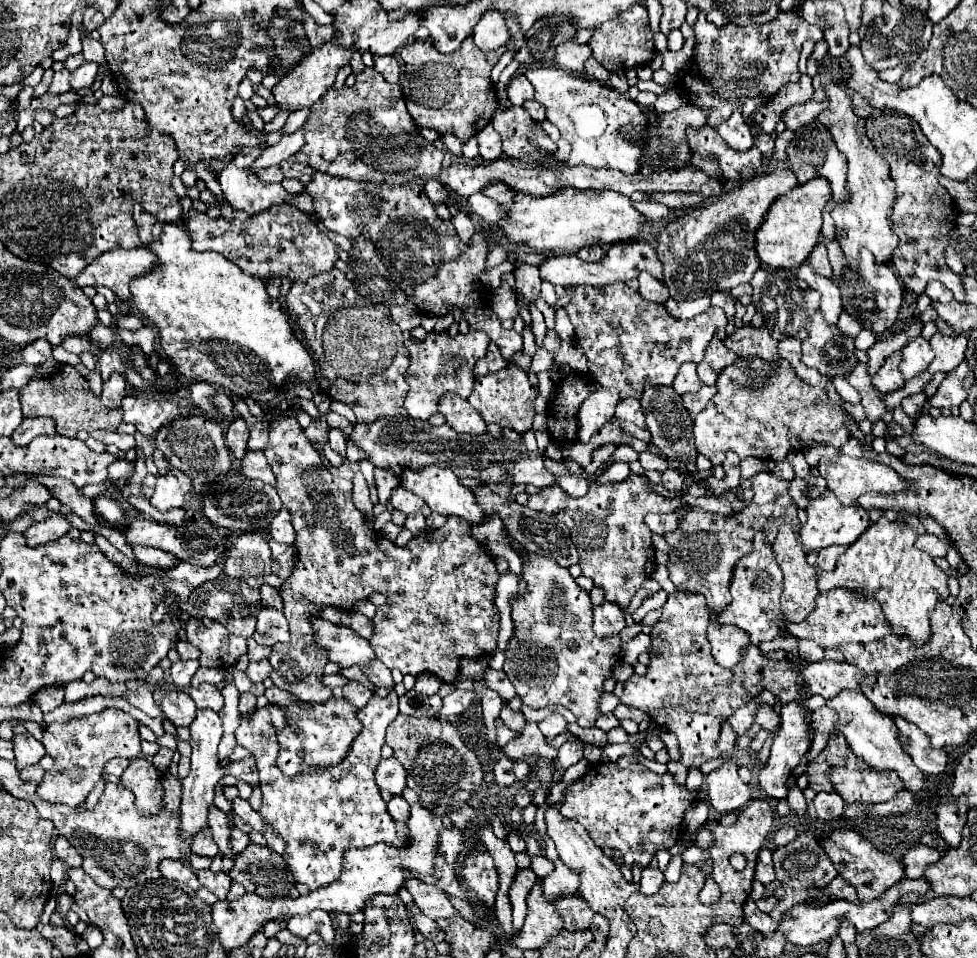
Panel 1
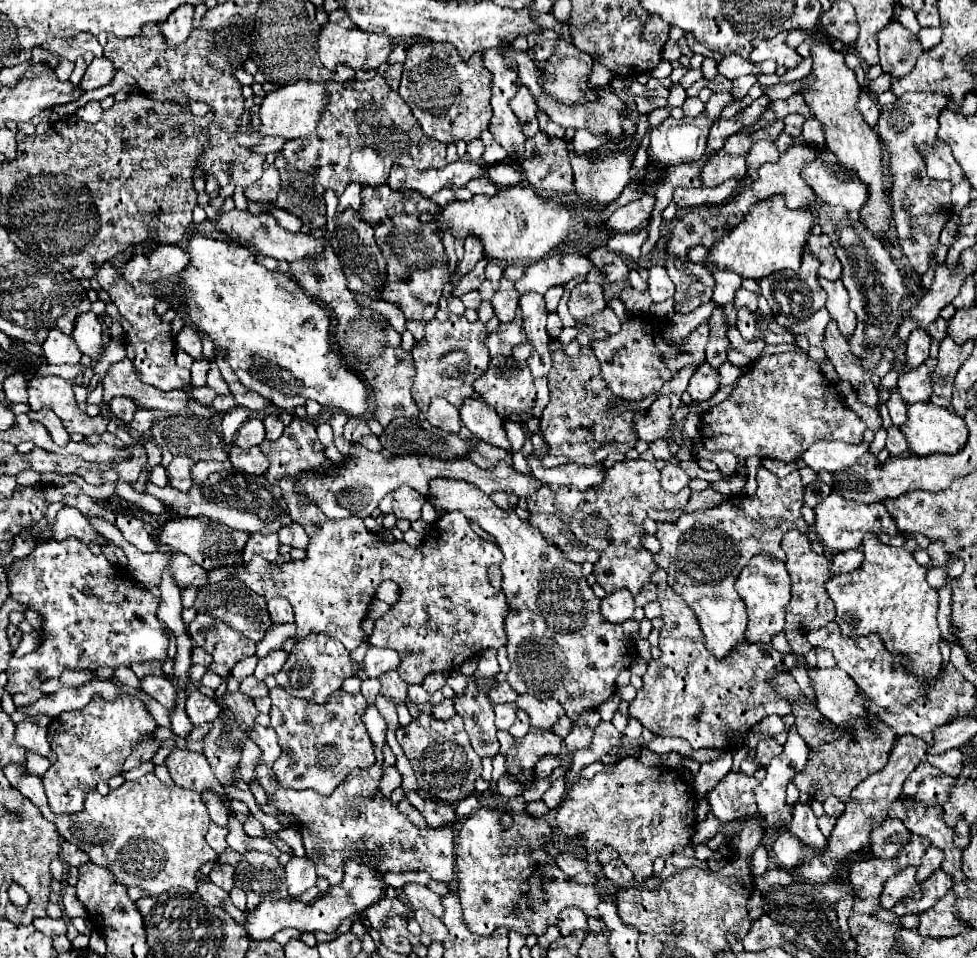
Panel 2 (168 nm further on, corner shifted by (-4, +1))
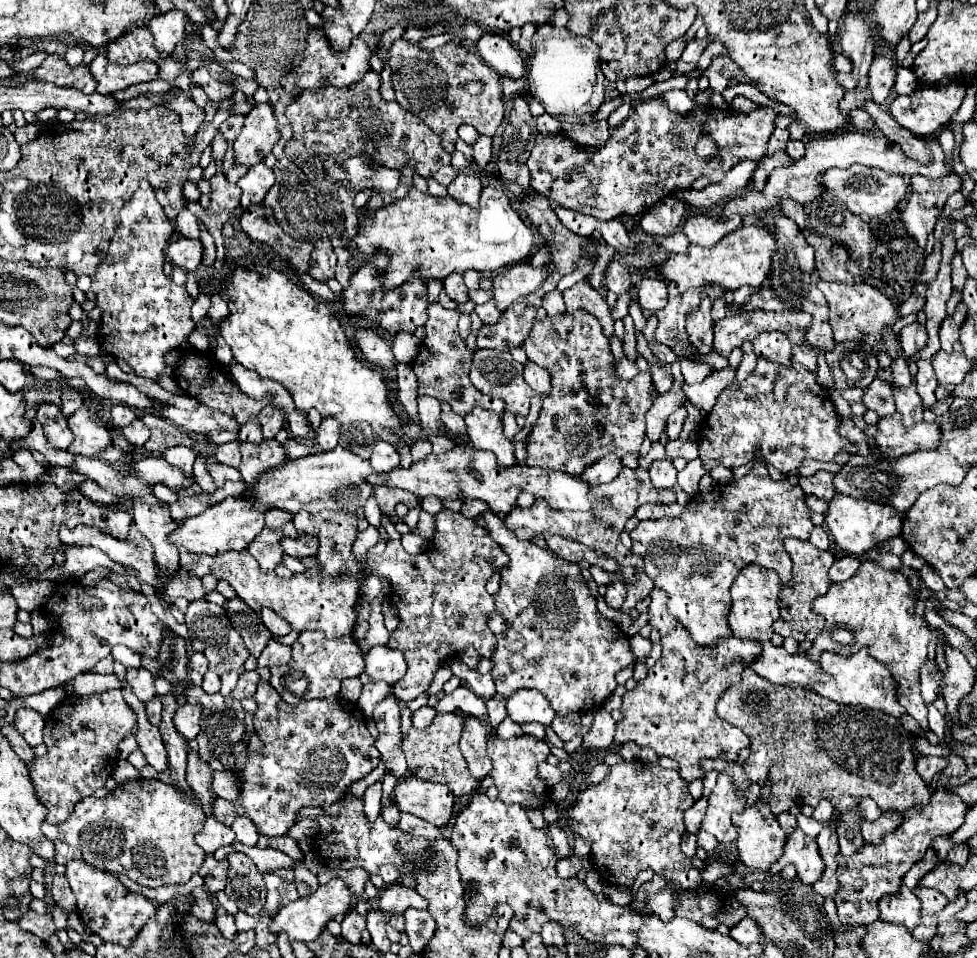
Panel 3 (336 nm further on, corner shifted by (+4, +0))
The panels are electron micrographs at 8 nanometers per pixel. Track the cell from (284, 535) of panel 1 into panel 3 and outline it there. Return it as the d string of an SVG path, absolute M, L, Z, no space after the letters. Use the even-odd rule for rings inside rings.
M300 536L300 538L284 538L282 540L284 552L294 558L308 558L318 552L318 538L316 536Z

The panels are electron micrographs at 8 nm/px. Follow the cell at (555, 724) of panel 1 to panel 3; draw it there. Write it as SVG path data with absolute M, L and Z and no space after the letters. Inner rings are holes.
M518 690L508 698L508 716L516 724L524 722L540 722L550 726L554 720L554 710L550 710L550 702L538 690Z

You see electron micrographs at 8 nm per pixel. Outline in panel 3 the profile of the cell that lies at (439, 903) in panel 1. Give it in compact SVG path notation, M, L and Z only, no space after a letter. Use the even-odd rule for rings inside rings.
M392 884L380 892L378 908L382 912L396 914L396 912L404 912L408 908L426 908L426 900L412 888L406 888L402 884Z

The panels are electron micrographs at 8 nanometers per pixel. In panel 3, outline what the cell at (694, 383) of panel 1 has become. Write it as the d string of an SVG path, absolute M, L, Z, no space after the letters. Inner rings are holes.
M724 368L724 370L714 370L708 378L704 378L698 384L686 384L684 382L684 392L688 396L688 400L700 410L702 418L706 418L712 410L712 406L716 404L718 394L734 382L736 370L734 368Z

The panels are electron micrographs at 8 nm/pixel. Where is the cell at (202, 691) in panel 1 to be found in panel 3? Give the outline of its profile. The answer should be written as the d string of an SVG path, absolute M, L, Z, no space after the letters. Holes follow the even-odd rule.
M184 704L174 714L174 728L186 740L194 740L200 732L200 710L198 704Z

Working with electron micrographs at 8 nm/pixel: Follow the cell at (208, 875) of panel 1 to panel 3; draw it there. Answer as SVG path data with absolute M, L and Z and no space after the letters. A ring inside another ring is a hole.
M208 854L204 864L202 864L202 868L200 868L200 876L204 878L204 886L206 886L206 890L210 894L220 892L226 886L228 862L226 860L214 860L214 856Z

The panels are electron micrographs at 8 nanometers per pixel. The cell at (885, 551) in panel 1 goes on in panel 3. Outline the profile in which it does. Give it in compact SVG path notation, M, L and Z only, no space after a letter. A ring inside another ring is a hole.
M866 560L850 580L832 584L828 594L818 596L812 604L816 614L826 618L826 626L812 648L806 651L809 660L817 662L822 652L834 652L840 656L852 656L860 648L870 648L872 658L886 664L892 678L898 684L898 702L906 712L918 720L918 724L928 730L928 708L920 694L920 666L926 658L926 646L930 638L930 628L922 616L914 616L914 590L904 574L884 570L876 562ZM896 576L900 580L896 580ZM904 614L904 616L902 616ZM830 616L836 616L830 620ZM840 616L840 618L838 618Z

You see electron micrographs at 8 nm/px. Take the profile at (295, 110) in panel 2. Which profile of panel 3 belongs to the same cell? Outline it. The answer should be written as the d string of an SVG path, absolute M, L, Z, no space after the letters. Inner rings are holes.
M258 104L244 120L244 128L234 140L234 164L254 166L270 154L272 146L278 142L280 134L276 130L276 118L270 104Z

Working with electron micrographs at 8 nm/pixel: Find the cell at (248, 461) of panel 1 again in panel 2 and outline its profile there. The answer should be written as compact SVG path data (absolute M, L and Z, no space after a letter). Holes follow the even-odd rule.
M236 445L230 447L230 463L240 469L240 471L246 471L250 475L266 475L268 471L268 461L266 461L266 455L262 453L260 447L254 447L254 449L248 449L248 451L242 451L238 449Z

